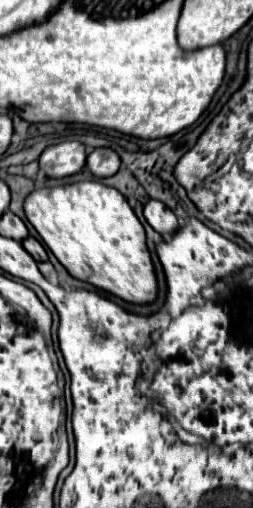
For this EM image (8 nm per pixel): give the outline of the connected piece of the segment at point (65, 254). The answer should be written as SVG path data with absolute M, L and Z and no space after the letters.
M82 180L54 188L38 188L26 196L24 212L28 222L36 228L36 232L48 246L48 250L74 278L134 304L146 304L156 298L156 276L150 252L146 248L144 228L130 204L126 202L126 198L116 188L92 180Z

